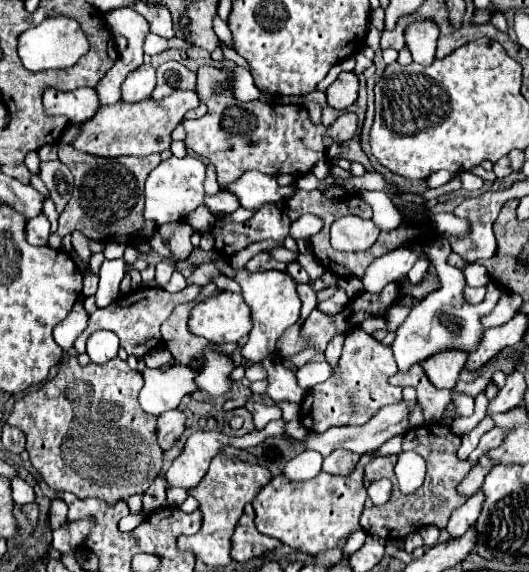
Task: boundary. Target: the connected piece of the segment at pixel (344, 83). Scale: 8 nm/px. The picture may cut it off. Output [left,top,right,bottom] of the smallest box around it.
[325,71,359,111]

